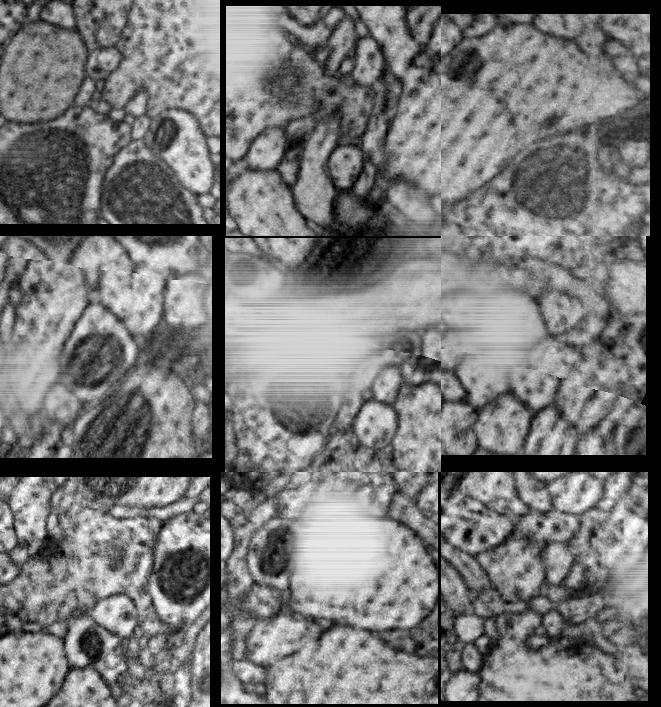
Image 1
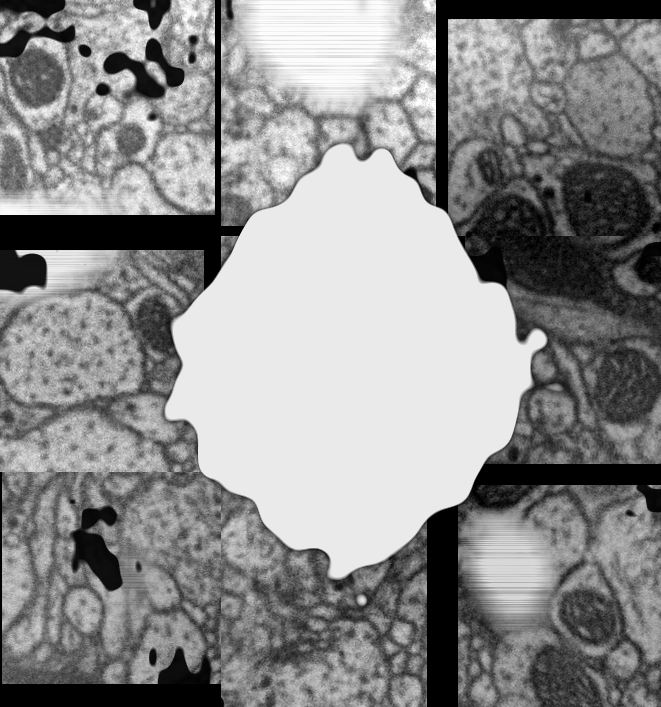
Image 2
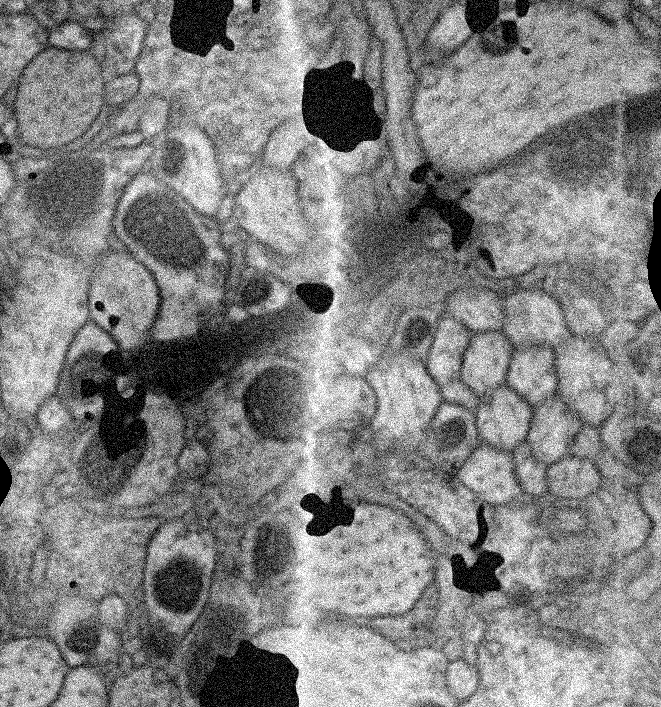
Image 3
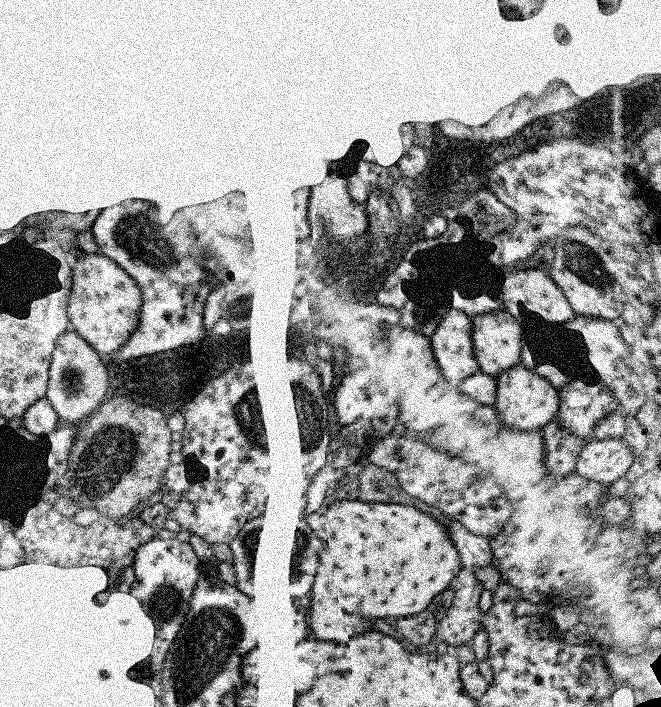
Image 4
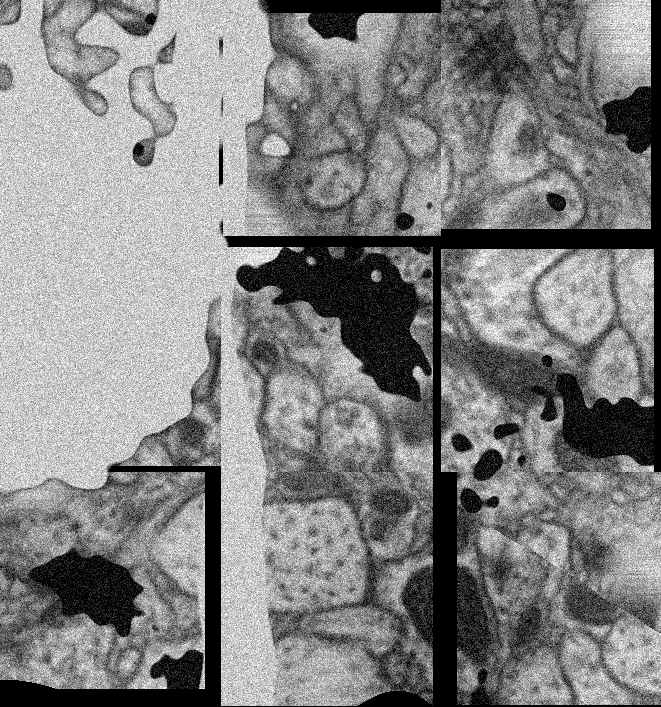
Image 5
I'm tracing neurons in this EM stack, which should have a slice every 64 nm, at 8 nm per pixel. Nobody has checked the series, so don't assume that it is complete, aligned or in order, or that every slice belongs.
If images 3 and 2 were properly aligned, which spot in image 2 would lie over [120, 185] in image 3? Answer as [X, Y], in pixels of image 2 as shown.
[548, 191]

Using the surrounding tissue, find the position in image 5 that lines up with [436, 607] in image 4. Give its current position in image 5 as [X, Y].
[172, 590]

